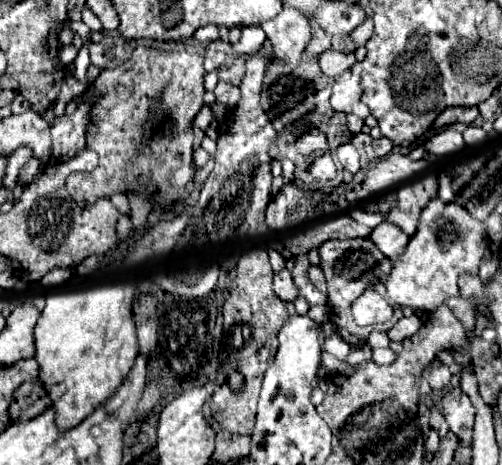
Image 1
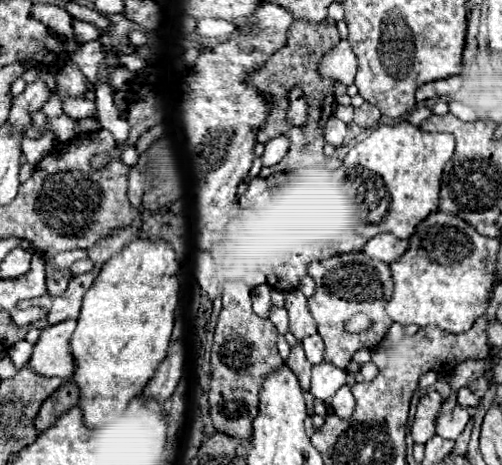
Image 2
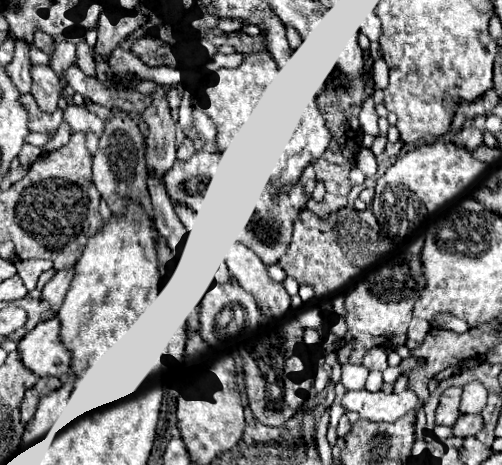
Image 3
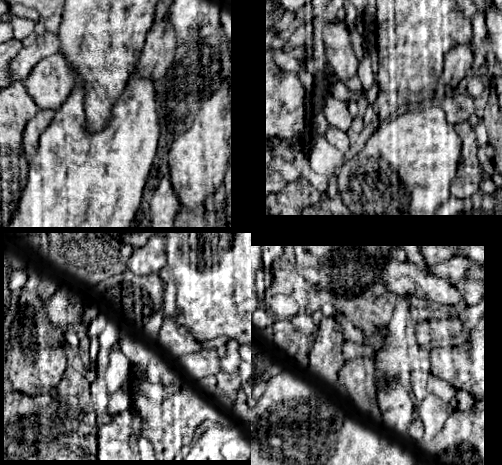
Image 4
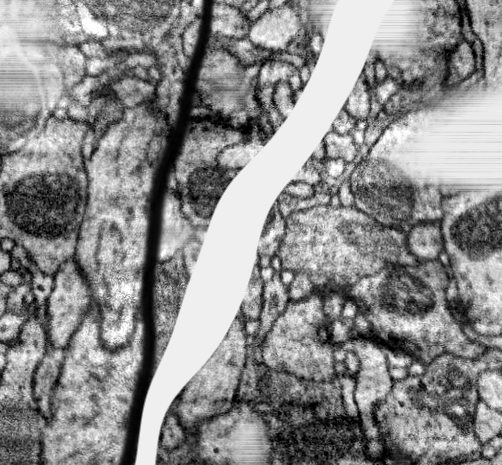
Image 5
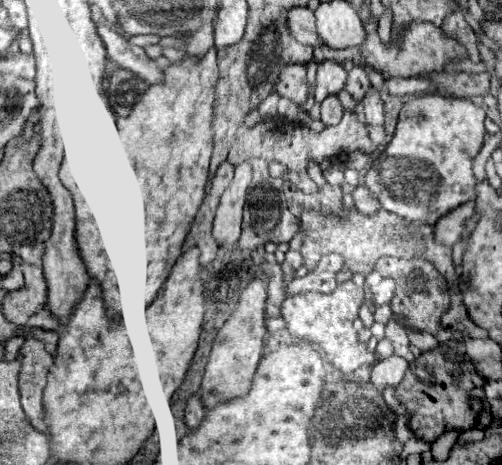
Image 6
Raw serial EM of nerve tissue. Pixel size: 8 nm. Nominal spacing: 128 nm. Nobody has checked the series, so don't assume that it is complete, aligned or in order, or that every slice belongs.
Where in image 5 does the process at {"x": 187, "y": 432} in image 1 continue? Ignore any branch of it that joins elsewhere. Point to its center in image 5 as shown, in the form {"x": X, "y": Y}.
{"x": 209, "y": 395}

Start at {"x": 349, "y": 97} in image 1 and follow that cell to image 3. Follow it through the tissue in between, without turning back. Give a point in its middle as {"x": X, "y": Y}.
{"x": 381, "y": 72}

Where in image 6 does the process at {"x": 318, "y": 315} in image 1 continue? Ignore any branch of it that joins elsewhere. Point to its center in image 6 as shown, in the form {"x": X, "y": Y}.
{"x": 359, "y": 242}

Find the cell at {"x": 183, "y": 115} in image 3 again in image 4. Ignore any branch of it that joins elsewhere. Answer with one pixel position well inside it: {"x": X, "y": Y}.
{"x": 433, "y": 413}

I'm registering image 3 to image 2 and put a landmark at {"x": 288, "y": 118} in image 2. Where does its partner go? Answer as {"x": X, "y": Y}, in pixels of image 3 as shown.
{"x": 328, "y": 143}

